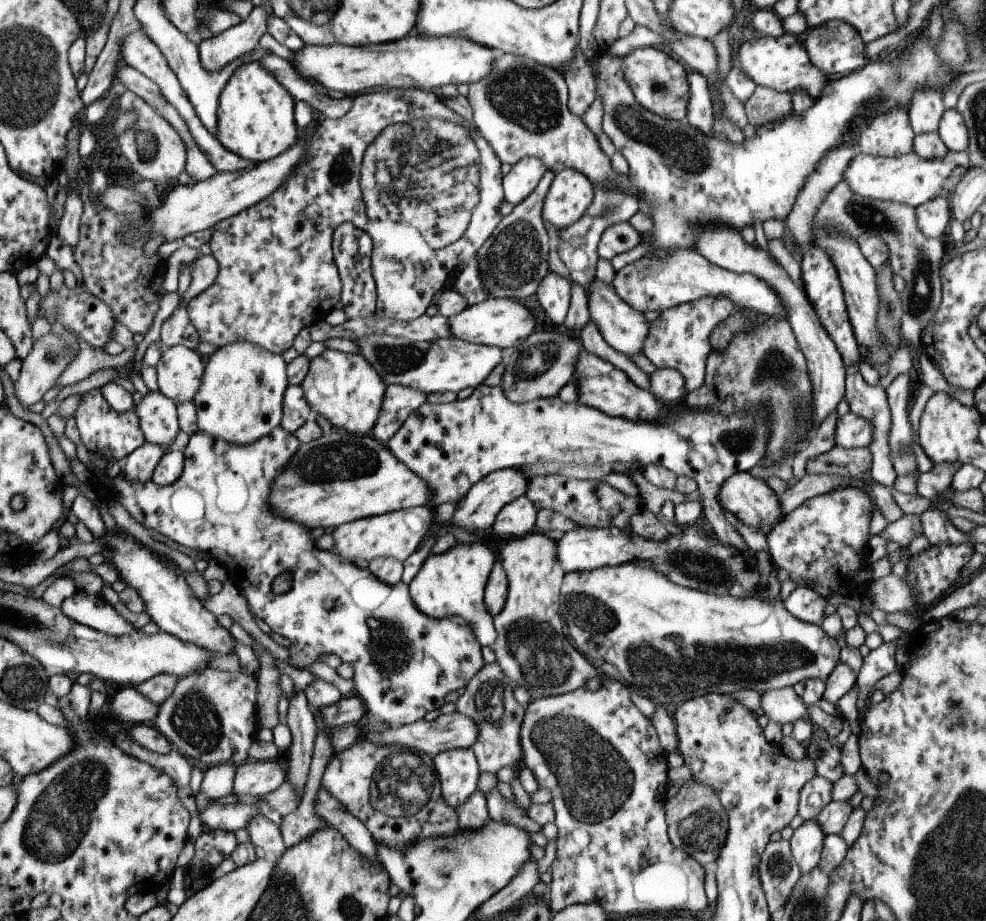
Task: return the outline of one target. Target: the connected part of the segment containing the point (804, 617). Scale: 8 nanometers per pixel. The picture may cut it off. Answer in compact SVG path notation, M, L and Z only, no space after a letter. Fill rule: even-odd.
M811 587L795 590L783 601L783 606L798 620L818 625L824 618L824 609L828 601L818 595Z

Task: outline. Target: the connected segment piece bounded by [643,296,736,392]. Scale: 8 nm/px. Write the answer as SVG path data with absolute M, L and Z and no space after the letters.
M705 296L662 312L660 318L649 324L649 334L643 351L646 358L656 369L678 370L686 380L687 392L700 389L704 385L707 359L712 352L710 334L734 310L736 306L726 298Z

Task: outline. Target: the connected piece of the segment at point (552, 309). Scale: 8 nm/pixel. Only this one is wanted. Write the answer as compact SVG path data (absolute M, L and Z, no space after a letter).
M550 272L540 282L536 298L552 323L562 325L571 304L571 282L568 278Z

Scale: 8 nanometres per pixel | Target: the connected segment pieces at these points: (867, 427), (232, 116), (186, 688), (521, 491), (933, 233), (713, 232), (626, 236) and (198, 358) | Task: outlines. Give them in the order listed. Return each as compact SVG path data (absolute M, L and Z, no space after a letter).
M850 411L838 420L834 440L837 446L844 449L858 449L870 447L873 435L871 422Z
M260 61L243 64L230 76L219 97L215 138L225 150L252 164L274 159L299 140L294 108L292 96Z
M207 667L178 679L171 696L157 710L154 727L168 740L172 750L202 762L206 768L219 763L238 767L249 760L248 749L260 727L257 697L256 676Z
M499 469L494 473L488 474L479 482L476 482L468 490L468 493L456 503L456 511L454 512L454 517L451 519L455 525L454 528L459 527L472 534L480 532L480 530L492 528L500 510L506 504L517 500L525 494L527 482L528 479L523 476L523 473L520 473L516 469Z
M936 198L915 209L915 222L928 239L943 236L952 220L949 203L944 198Z
M707 225L699 233L696 251L711 264L725 270L737 274L754 274L754 276L763 279L764 282L774 288L778 297L781 298L787 308L788 323L791 325L807 363L807 372L813 389L813 400L811 401L813 403L813 414L811 422L818 429L824 420L837 410L838 404L845 397L847 373L834 342L819 322L818 316L814 308L809 304L806 294L792 283L786 270L768 252L747 244L743 240L740 231L728 229L721 225Z
M628 221L611 225L602 235L597 249L600 259L610 261L613 257L635 248L642 240Z
M175 345L164 350L155 367L159 392L174 403L192 401L205 370L205 357L194 349Z

